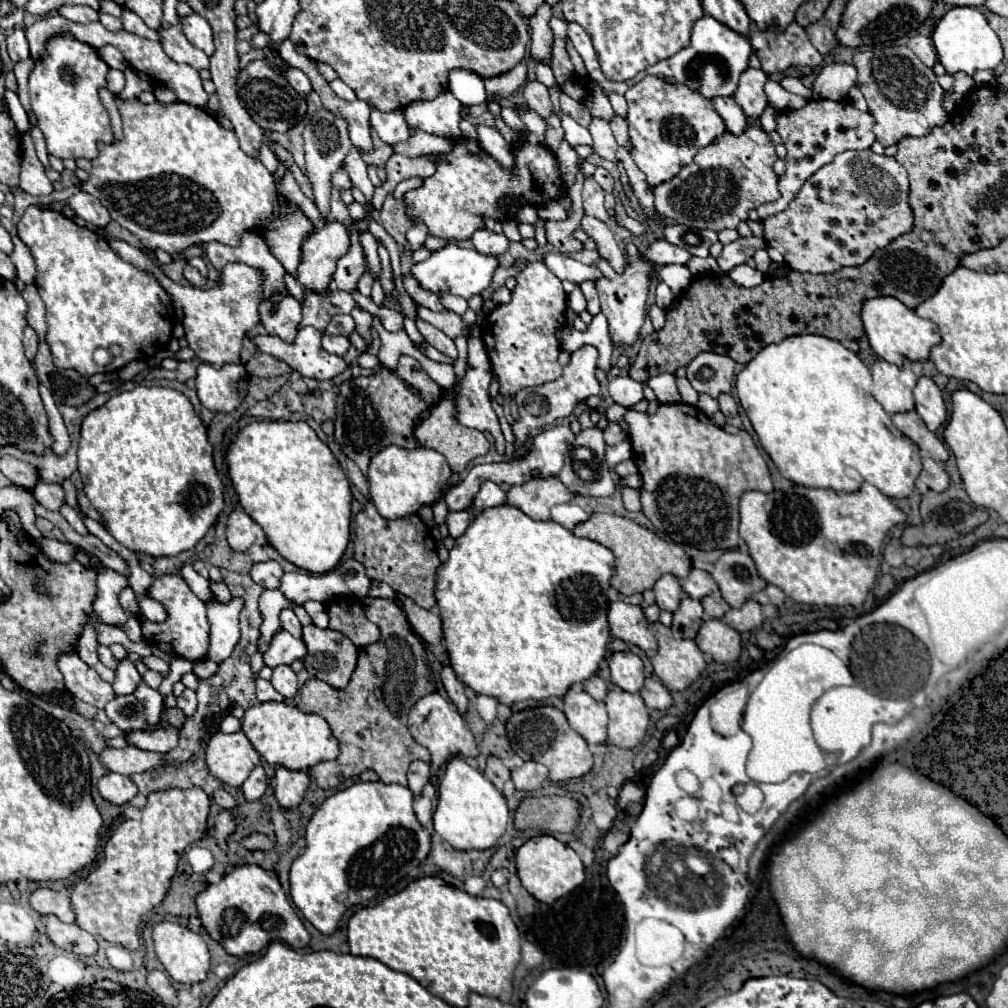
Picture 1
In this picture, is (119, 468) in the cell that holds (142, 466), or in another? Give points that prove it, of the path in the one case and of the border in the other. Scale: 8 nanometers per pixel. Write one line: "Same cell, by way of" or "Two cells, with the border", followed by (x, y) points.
Same cell, by way of (122, 483)

